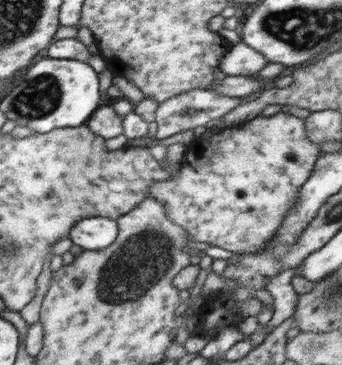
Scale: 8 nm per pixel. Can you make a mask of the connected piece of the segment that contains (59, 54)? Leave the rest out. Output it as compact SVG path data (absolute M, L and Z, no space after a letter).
M66 38L56 41L48 48L46 56L57 59L84 60L90 63L98 72L101 72L108 64L102 62L103 57L95 49L91 49L84 42L76 38Z

